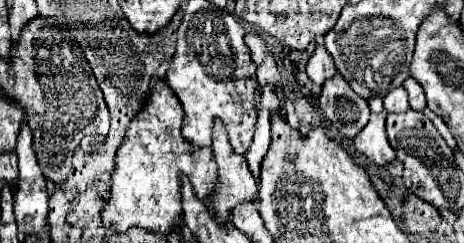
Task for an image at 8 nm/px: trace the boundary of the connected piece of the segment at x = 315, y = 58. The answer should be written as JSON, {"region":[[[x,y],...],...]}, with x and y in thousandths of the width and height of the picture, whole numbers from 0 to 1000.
{"region":[[[685,177],[677,226],[668,235],[664,276],[659,276],[659,300],[664,300],[664,317],[668,317],[681,350],[694,350],[698,333],[707,333],[707,325],[716,325],[716,317],[724,309],[720,251],[716,251],[711,218],[698,202],[694,177]]]}

